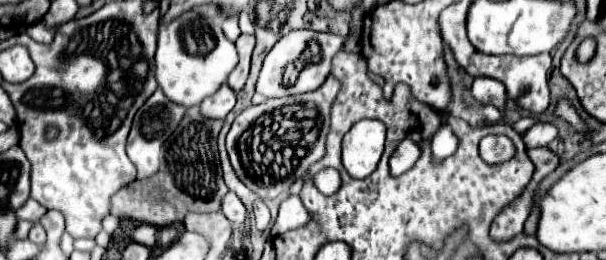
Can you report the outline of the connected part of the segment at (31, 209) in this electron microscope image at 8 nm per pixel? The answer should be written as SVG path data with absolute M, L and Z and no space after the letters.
M29 198L27 202L17 210L17 218L19 218L19 220L31 220L31 222L37 222L43 214L45 214L45 208L43 208L37 200L33 200L33 198Z

